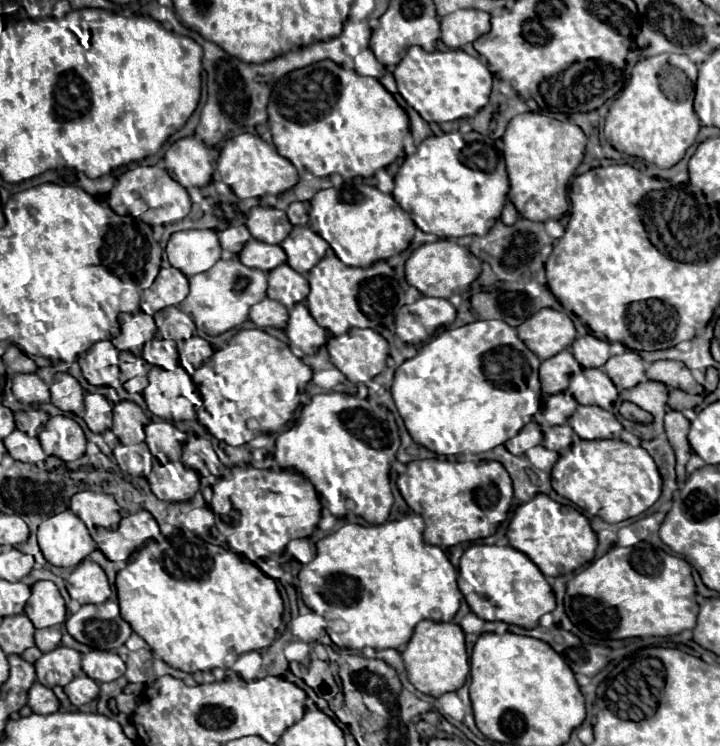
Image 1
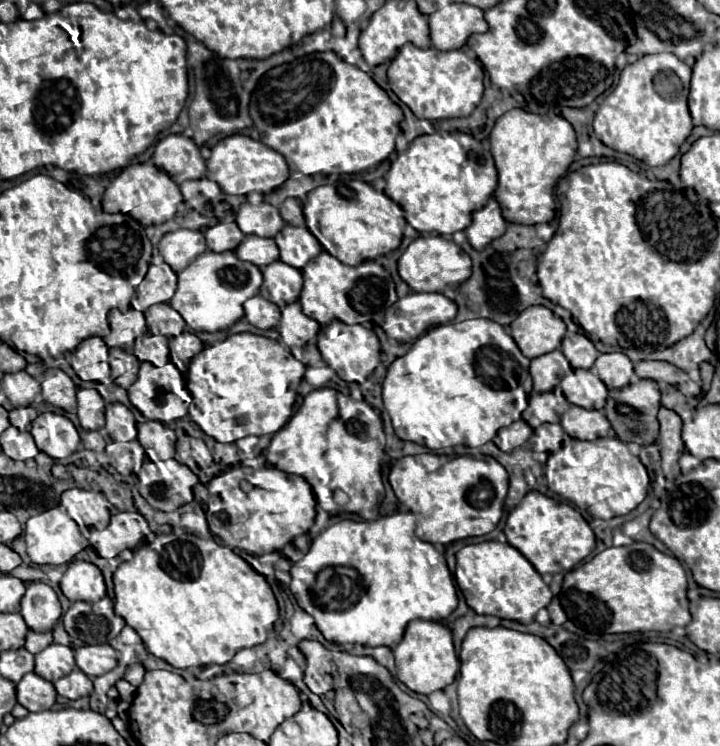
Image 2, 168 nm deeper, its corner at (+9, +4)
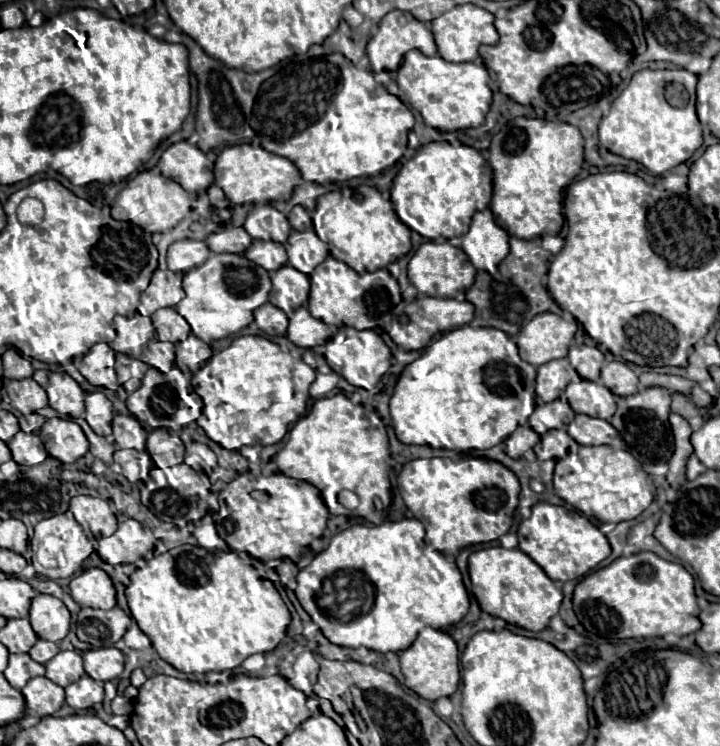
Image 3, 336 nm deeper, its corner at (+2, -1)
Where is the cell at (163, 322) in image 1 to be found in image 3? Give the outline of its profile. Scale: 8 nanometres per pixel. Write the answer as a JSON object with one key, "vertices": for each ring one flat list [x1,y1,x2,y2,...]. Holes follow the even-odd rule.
{"vertices":[[162,308,152,314,152,324,155,328,158,340,168,342,182,342,190,334,190,324,174,310,174,308]]}

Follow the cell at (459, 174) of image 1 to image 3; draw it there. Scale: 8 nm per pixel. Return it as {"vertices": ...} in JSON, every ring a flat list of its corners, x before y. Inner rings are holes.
{"vertices":[[430,142,418,148,416,156,410,158,398,172,392,184,392,204,398,218,412,230,416,230,424,238,454,238,464,236,470,228,470,220,474,212,486,210,492,200,492,168,484,160,484,156,470,146,452,146,448,142]]}

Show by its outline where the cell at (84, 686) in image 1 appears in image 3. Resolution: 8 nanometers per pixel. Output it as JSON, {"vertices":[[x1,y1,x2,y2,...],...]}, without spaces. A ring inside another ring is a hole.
{"vertices":[[86,674,78,682,66,686,66,704,70,704,76,710,100,704,102,698,104,698,102,684,96,682,96,680,92,680]]}

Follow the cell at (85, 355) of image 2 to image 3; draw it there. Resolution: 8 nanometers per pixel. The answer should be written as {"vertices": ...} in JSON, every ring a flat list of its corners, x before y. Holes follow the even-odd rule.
{"vertices":[[98,343,90,348,90,352,82,358,77,368,94,386,102,386,108,390,116,390,116,372,114,372,116,353,107,343]]}

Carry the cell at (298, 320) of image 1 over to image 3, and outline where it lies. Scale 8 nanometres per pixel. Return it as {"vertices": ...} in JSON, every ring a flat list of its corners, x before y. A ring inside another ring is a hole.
{"vertices":[[302,306,290,316,286,338,300,348,314,348,330,338,330,328,322,320,312,318,312,314]]}

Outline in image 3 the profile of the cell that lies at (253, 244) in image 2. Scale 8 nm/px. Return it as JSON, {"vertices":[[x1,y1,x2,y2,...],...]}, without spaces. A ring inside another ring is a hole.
{"vertices":[[252,240,252,246,244,252,248,260,262,266,264,270,278,270,288,262,286,250,280,242,264,242,264,240]]}

